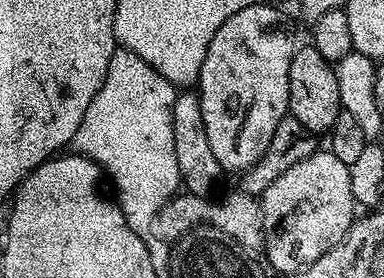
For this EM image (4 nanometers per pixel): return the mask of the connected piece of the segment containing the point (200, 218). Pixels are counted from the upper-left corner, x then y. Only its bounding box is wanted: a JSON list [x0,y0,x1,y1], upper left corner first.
[154,190,265,251]

